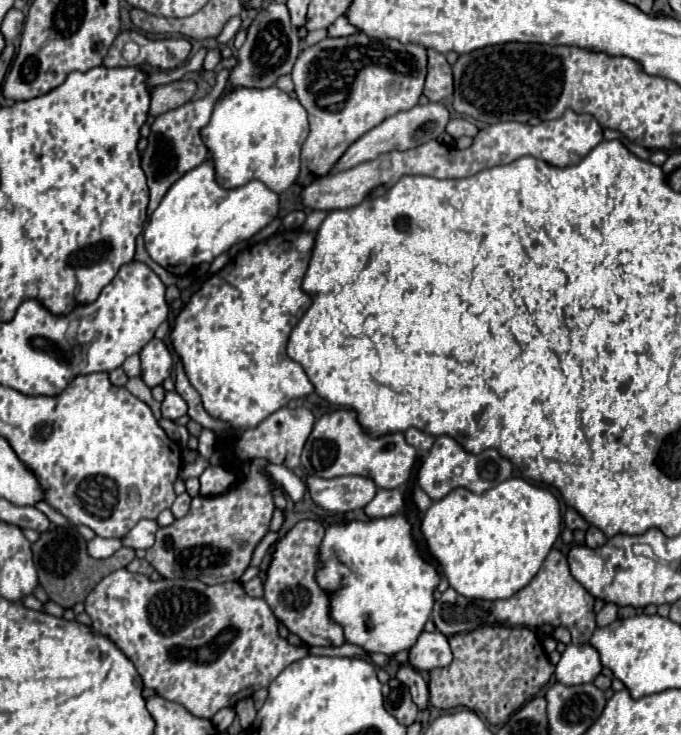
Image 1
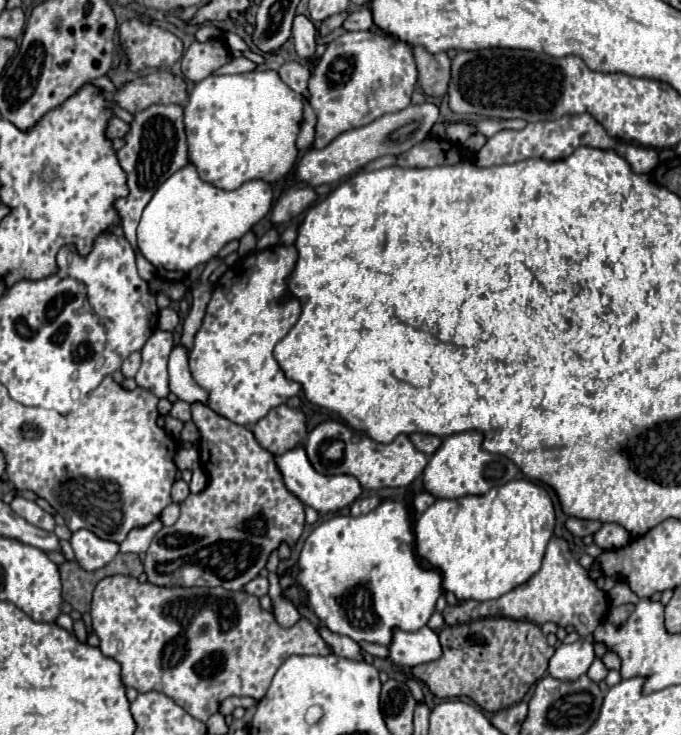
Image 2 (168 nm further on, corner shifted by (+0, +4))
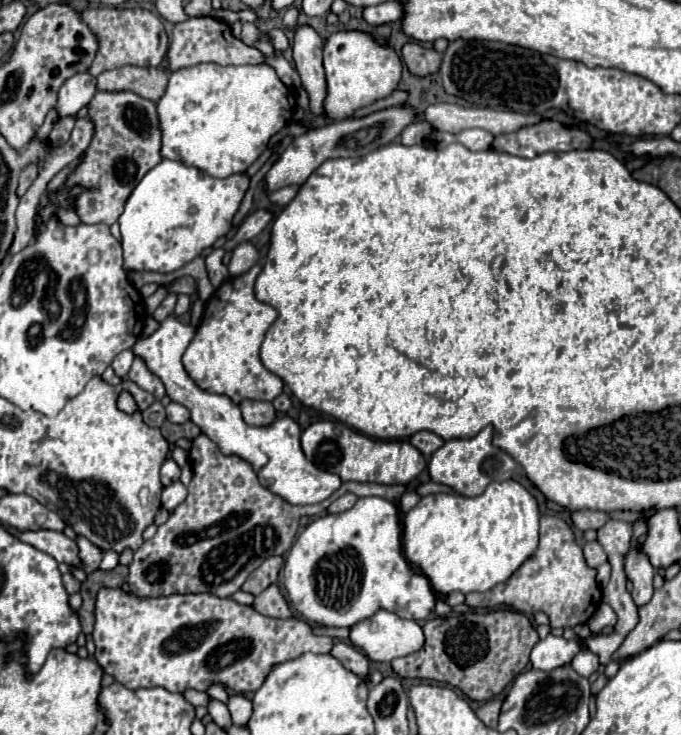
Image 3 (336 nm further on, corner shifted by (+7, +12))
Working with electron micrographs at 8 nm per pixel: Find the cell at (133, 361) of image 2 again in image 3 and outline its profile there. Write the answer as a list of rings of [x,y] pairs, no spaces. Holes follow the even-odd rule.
[[[123,350],[121,354],[117,354],[115,356],[115,360],[113,360],[113,370],[115,370],[115,374],[117,376],[127,376],[127,372],[129,372],[129,368],[131,368],[131,362],[133,362],[133,350]]]

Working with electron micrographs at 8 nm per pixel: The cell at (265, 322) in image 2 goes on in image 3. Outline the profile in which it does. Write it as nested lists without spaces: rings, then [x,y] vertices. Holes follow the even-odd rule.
[[[255,264],[245,274],[229,278],[213,292],[207,300],[197,334],[183,356],[183,366],[199,388],[211,394],[223,394],[235,404],[243,400],[271,402],[283,392],[283,380],[269,372],[259,358],[265,332],[279,316],[273,306],[259,302],[253,294],[253,284],[261,268],[263,264]]]

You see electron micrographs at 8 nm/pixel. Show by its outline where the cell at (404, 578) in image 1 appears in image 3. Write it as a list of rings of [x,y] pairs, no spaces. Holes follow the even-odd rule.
[[[359,498],[357,504],[341,514],[325,514],[315,518],[291,546],[285,566],[283,582],[291,606],[305,618],[327,628],[351,628],[377,610],[389,610],[407,620],[425,620],[435,606],[435,592],[431,582],[421,572],[411,570],[401,548],[401,522],[397,506],[387,498]]]

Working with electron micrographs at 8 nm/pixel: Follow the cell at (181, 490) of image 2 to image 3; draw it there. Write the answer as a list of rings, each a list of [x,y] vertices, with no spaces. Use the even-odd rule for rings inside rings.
[[[167,458],[165,464],[161,466],[161,482],[163,486],[169,486],[171,482],[177,482],[177,480],[179,480],[179,466],[171,458]]]

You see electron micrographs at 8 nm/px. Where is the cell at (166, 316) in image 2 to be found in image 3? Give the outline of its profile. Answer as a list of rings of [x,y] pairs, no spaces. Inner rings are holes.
[[[169,294],[169,296],[159,304],[159,308],[153,312],[153,318],[155,318],[157,322],[163,322],[165,318],[169,318],[169,316],[173,314],[175,300],[177,300],[177,296],[175,296],[175,294]]]

